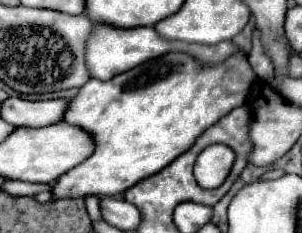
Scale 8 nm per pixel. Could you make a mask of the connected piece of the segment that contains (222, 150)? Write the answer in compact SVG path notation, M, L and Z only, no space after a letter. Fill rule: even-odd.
M209 145L195 161L195 179L203 189L219 187L225 177L229 175L229 169L235 161L233 149L227 145Z

